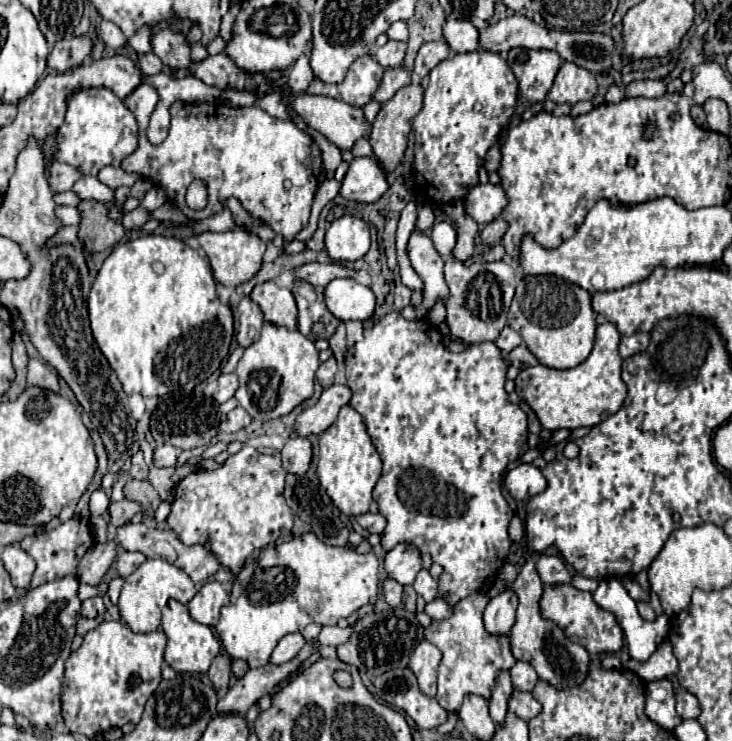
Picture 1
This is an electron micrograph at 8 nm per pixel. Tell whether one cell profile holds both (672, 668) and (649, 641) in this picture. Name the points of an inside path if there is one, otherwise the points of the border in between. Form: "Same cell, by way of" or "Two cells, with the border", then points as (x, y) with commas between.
Two cells, with the border (631, 660), (646, 662), (656, 650), (659, 650), (660, 644), (667, 641)

